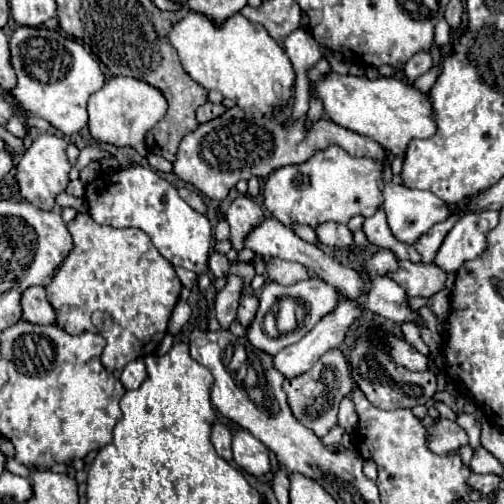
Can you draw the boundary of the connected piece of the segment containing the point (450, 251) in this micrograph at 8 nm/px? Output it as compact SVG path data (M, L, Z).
M494 210L464 214L446 234L444 244L440 246L434 258L434 264L440 266L444 272L458 272L464 262L484 254L484 248L488 248L486 234L496 224L498 224L498 212Z

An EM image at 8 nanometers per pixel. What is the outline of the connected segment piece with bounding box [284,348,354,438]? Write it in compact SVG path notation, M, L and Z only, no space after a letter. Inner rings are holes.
M328 350L308 372L290 378L284 382L284 390L288 394L288 404L292 408L292 414L310 430L316 432L316 436L324 436L334 424L338 416L338 404L344 396L350 394L354 388L354 382L350 378L348 362L340 350Z

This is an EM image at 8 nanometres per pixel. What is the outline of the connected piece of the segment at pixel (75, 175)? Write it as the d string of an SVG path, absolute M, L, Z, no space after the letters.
M87 146L80 150L80 155L74 165L72 165L72 169L69 174L70 180L76 180L80 177L80 172L82 169L87 166L92 161L100 161L104 158L111 157L111 154L100 150L96 147Z

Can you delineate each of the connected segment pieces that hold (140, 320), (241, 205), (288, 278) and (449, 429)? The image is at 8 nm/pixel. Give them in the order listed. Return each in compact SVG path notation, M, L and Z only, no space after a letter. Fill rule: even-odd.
M78 214L76 220L68 222L68 230L74 238L74 250L56 272L52 282L46 286L46 298L56 312L56 326L76 336L80 332L94 332L106 340L102 352L102 364L108 372L122 370L128 362L154 354L162 342L172 308L180 298L180 280L174 266L156 252L150 238L138 228L112 228L96 224L88 214Z
M238 196L230 204L230 208L226 212L226 220L230 224L232 248L240 252L244 248L244 240L246 240L248 232L252 232L264 220L264 212L250 198Z
M270 258L266 262L266 272L268 272L268 278L270 280L280 282L284 286L296 284L296 282L308 278L308 272L306 272L306 268L302 264L280 260L280 258Z
M436 418L436 426L428 428L428 446L436 454L458 452L458 448L466 442L464 430L446 418Z

